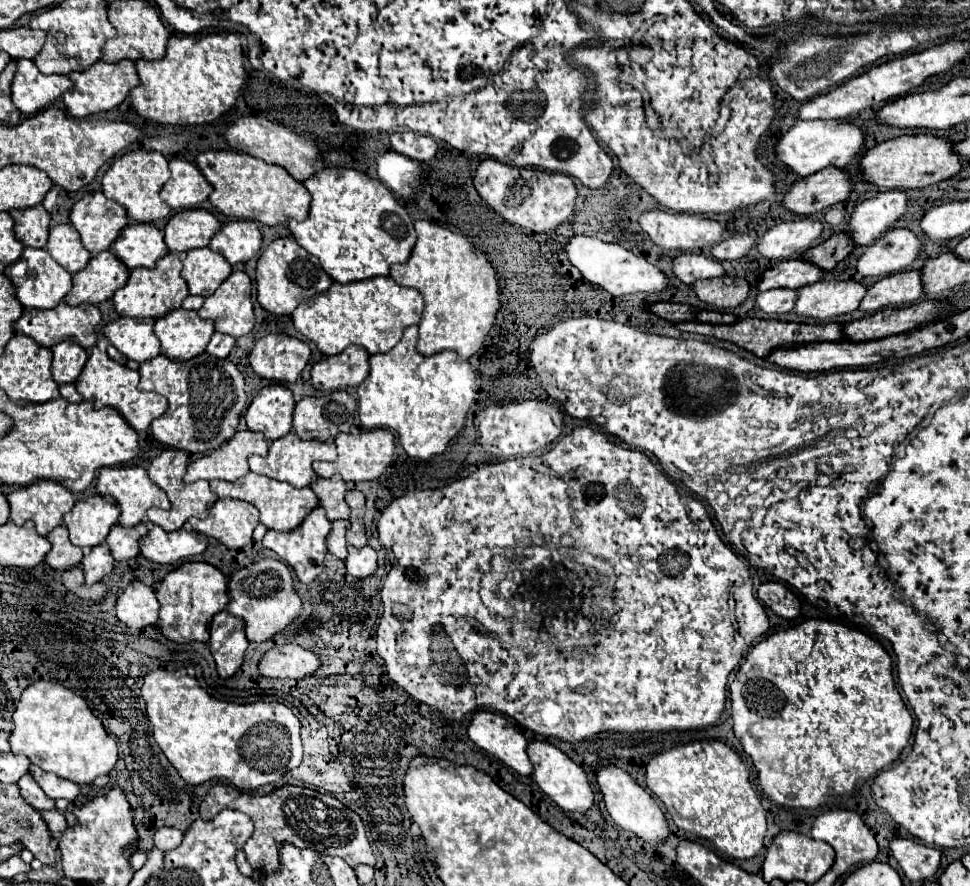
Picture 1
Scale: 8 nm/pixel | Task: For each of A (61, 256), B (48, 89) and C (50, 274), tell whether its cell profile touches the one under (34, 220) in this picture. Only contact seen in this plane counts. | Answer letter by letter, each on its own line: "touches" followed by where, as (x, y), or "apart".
A: touches (48, 234)
B: apart
C: touches (34, 247)

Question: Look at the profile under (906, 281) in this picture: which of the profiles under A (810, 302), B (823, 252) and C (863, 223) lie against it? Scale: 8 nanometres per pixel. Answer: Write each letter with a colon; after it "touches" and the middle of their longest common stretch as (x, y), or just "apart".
A: touches (862, 298)
B: apart
C: apart

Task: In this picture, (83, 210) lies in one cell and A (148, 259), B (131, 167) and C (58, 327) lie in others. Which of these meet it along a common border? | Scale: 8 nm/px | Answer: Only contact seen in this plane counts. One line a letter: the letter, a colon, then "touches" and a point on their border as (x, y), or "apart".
A: touches (118, 235)
B: touches (118, 203)
C: apart

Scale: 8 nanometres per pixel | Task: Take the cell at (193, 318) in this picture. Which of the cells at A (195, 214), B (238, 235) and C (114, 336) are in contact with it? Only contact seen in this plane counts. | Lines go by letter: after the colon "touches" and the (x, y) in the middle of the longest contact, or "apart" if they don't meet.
A: apart
B: apart
C: touches (156, 336)

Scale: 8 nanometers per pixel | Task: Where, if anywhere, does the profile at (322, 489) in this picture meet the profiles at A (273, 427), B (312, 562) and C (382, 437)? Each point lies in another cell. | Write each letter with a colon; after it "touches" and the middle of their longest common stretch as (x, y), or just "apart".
A: apart
B: touches (325, 513)
C: touches (332, 476)

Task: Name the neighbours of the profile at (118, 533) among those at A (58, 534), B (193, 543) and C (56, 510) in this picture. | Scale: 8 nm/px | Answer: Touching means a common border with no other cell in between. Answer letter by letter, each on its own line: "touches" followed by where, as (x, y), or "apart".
A: apart
B: touches (139, 542)
C: apart

